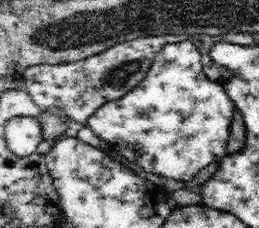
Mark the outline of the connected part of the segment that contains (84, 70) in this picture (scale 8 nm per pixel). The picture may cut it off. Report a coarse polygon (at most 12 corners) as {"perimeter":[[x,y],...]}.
{"perimeter":[[170,37],[121,42],[21,78],[81,126],[146,76]]}

